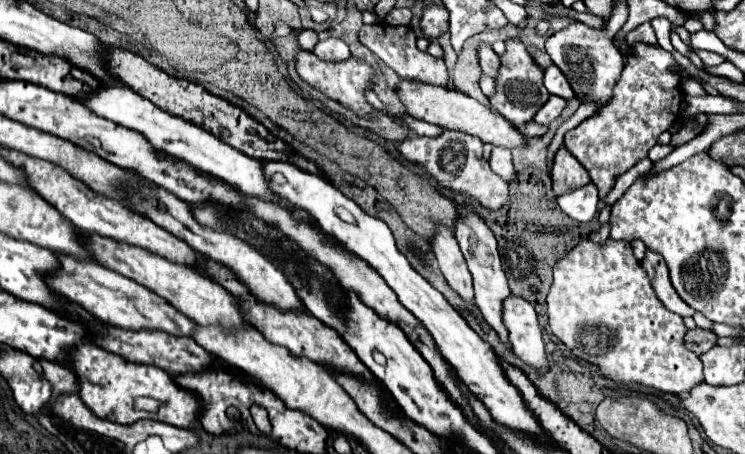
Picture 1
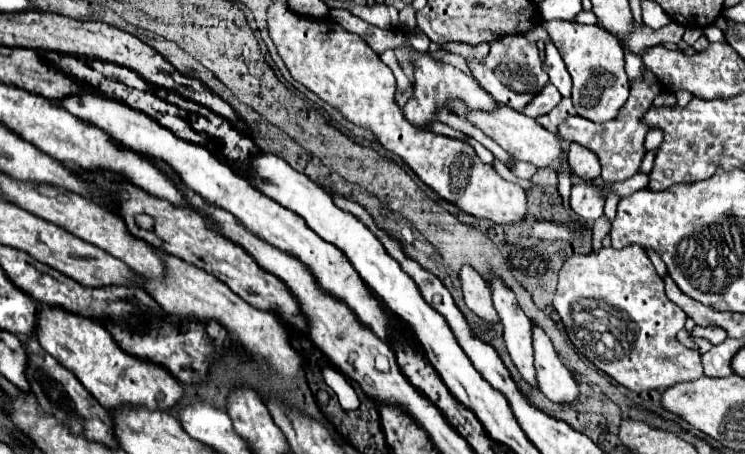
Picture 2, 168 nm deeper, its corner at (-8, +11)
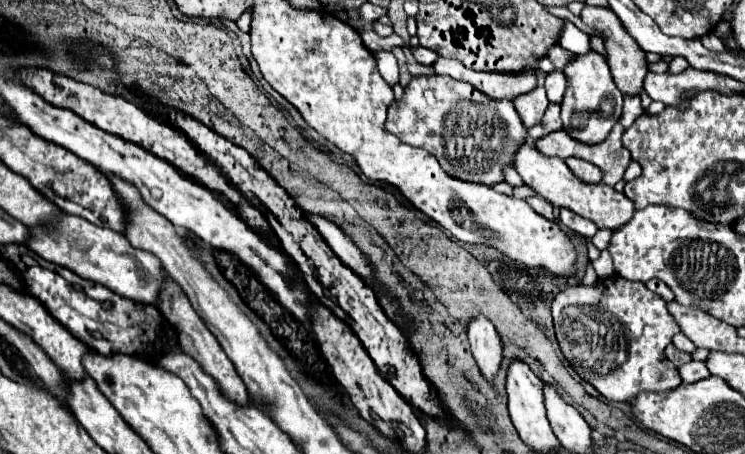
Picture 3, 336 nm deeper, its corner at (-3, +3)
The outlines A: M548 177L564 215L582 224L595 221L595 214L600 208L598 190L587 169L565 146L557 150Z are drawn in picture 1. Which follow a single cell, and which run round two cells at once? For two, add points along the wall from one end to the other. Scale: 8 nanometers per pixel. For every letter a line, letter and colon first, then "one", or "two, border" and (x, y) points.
A: two, border (592, 182), (567, 191), (557, 197)

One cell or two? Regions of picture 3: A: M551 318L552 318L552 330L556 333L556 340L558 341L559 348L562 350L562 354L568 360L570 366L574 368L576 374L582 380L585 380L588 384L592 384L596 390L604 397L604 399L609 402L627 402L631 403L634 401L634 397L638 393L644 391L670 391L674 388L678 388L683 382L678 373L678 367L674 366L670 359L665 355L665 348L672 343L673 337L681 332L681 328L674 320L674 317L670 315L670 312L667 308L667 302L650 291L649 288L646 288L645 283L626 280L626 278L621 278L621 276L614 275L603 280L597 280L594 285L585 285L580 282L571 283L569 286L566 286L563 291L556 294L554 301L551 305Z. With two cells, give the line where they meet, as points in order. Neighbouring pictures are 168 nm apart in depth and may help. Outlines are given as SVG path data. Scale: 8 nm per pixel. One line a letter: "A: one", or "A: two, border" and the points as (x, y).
A: one

